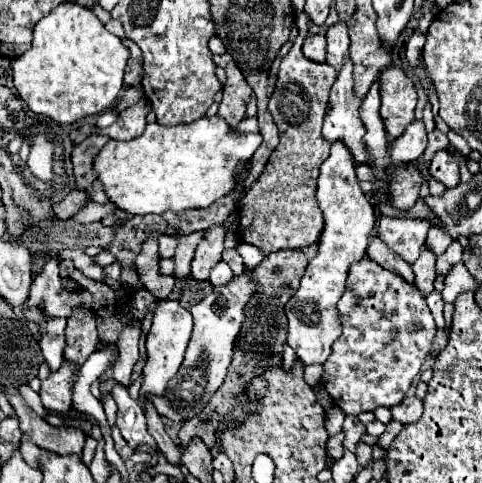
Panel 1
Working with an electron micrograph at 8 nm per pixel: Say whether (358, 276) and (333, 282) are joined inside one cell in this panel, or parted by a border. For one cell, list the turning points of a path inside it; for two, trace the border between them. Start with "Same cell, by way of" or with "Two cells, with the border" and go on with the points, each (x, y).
Two cells, with the border (340, 337), (342, 327), (338, 302), (340, 302), (341, 297), (346, 291), (349, 269), (352, 267), (352, 264), (360, 262), (362, 258), (367, 257)

